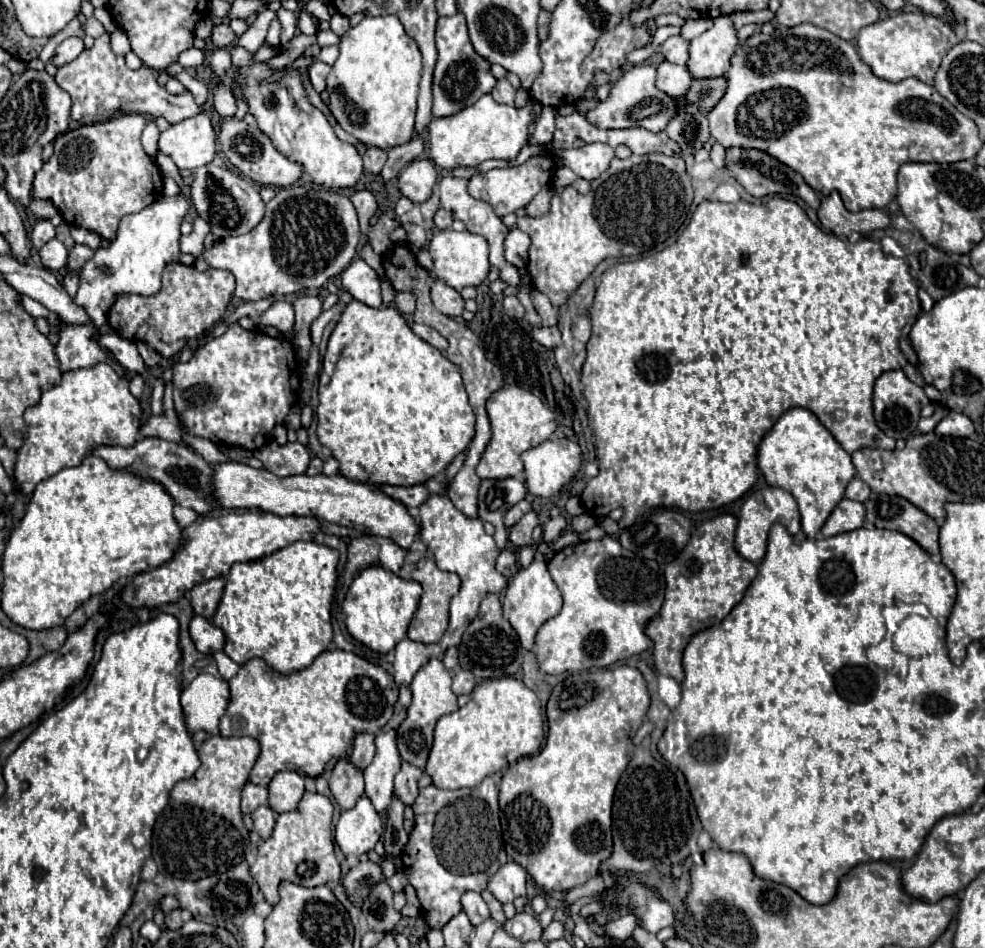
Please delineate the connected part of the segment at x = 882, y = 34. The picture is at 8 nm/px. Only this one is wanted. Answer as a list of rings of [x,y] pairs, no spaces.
[[[898,11],[896,15],[868,25],[858,35],[858,53],[866,65],[870,65],[876,77],[898,83],[908,77],[916,77],[928,85],[934,83],[934,75],[942,57],[958,43],[954,29],[940,17],[924,13]]]

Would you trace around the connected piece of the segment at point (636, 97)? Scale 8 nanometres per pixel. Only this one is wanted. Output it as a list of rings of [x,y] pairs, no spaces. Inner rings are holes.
[[[648,63],[642,65],[632,65],[622,73],[622,77],[612,83],[610,95],[604,101],[598,101],[596,107],[588,109],[584,117],[592,123],[598,125],[600,129],[624,129],[624,127],[644,127],[648,131],[664,131],[668,121],[674,117],[674,101],[656,89],[654,85],[656,79],[656,69]]]

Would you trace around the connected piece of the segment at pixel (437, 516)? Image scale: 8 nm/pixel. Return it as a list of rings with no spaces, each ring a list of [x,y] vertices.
[[[430,495],[428,501],[422,503],[418,509],[418,521],[422,527],[420,539],[428,545],[430,551],[434,551],[439,569],[458,573],[458,577],[462,579],[460,591],[450,601],[450,627],[438,643],[442,651],[446,651],[450,645],[460,643],[470,621],[478,615],[480,601],[486,597],[486,593],[500,593],[506,587],[508,579],[502,577],[502,573],[498,573],[494,567],[500,551],[496,549],[494,539],[484,531],[482,521],[478,517],[466,517],[454,507],[448,497]]]

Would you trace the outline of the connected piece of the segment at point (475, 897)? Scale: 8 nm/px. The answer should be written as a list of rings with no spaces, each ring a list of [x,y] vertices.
[[[474,891],[462,895],[462,909],[468,915],[468,919],[470,919],[472,925],[480,925],[482,921],[486,921],[490,917],[488,905],[480,897],[480,893],[474,893]]]

